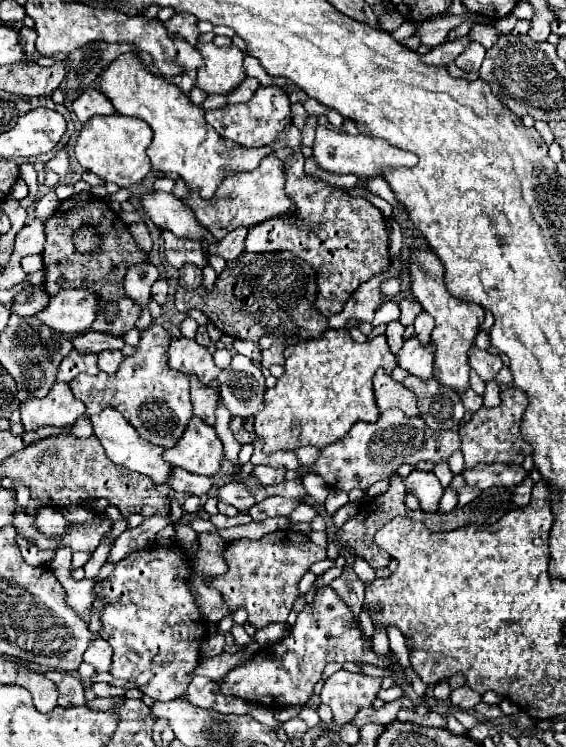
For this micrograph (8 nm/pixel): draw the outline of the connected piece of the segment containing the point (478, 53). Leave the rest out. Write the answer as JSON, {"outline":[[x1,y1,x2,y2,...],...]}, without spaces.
{"outline":[[471,42,465,52,455,60,455,64,463,70,463,72,477,72,481,68,481,62,485,58,485,48,477,42]]}

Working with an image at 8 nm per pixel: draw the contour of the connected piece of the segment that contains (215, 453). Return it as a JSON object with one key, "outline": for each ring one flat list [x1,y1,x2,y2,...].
{"outline":[[193,416,183,440,179,440,175,448,165,450,163,458,187,472,215,476,223,462,223,442,213,426,203,424,203,420]]}

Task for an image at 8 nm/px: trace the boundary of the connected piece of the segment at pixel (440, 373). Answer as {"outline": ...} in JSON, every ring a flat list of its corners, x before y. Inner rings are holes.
{"outline":[[419,248,413,252,415,264,409,264,407,270,411,274,411,292,417,298,417,302,423,306,427,314,435,318,435,330,431,334,433,344,433,358,435,358,435,370,433,376,439,384,453,388,455,392,463,392,469,386,469,362,467,352,473,346,475,334,485,318,485,310,481,306,467,306,459,298,451,296,443,284,443,266,439,264,439,258,427,250]]}

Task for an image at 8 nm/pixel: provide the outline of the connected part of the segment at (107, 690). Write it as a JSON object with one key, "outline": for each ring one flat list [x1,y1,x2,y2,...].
{"outline":[[105,682,93,684,93,692,95,692,99,698,109,698,109,696,125,696,125,688,115,688,115,686,109,686,109,684,105,684]]}

